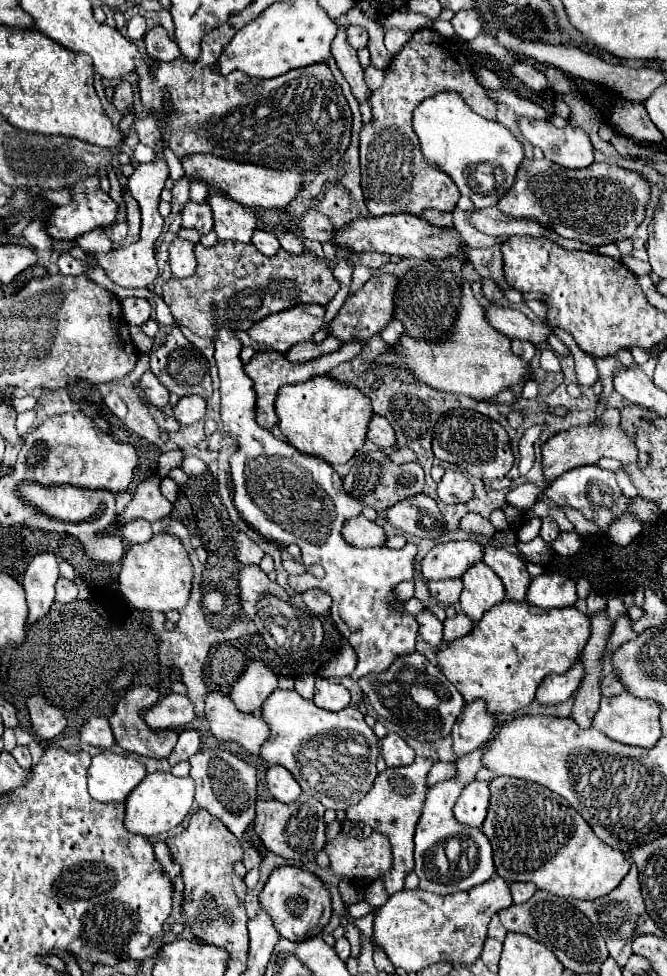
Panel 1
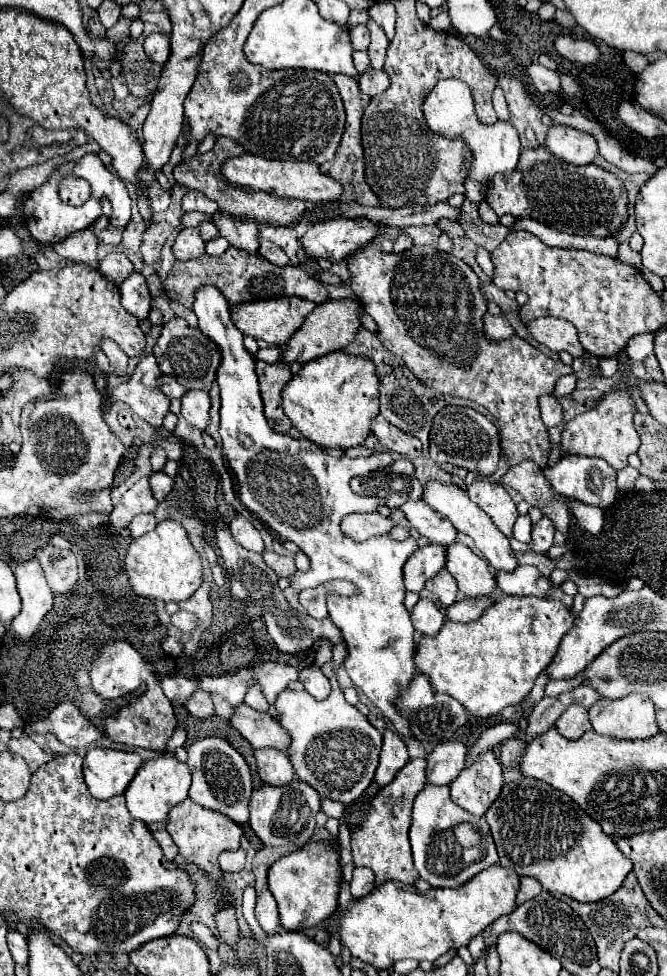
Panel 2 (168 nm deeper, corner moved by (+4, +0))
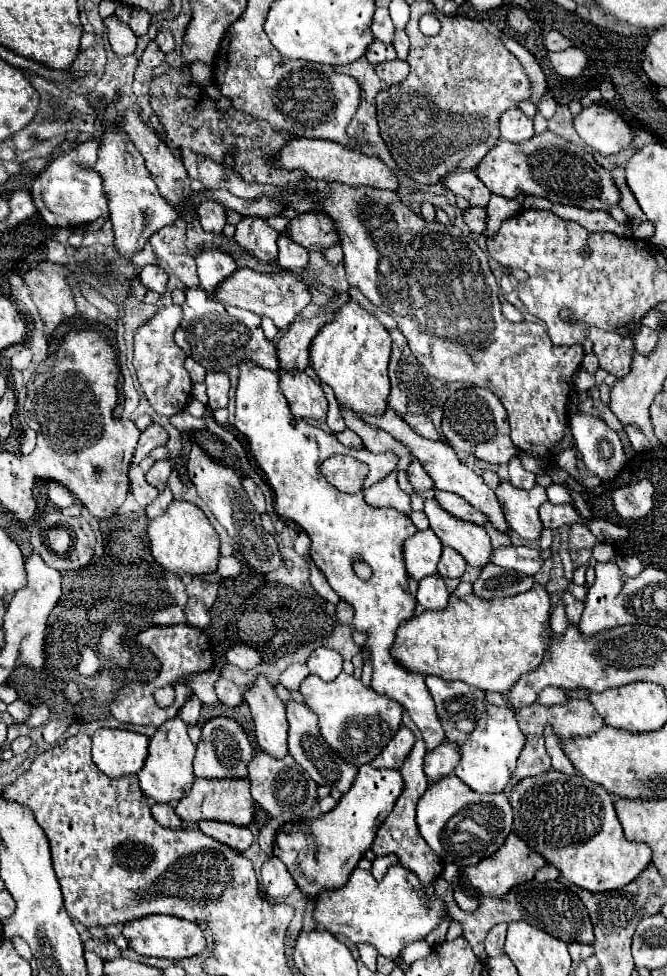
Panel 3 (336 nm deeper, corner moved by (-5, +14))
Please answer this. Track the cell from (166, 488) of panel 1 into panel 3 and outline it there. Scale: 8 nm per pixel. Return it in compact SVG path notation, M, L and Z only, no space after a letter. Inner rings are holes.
M165 460L155 462L155 464L149 468L149 472L147 472L147 482L149 482L151 486L155 486L155 488L161 492L161 490L167 486L169 474L171 474L169 462L165 462Z

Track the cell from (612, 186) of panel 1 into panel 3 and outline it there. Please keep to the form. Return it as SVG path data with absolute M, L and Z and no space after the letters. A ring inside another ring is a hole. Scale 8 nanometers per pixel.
M553 132L535 134L533 138L513 144L499 140L477 164L477 178L493 192L505 198L539 196L555 204L571 204L587 210L611 210L619 204L619 190L611 174L595 164L593 156L581 146L559 138Z

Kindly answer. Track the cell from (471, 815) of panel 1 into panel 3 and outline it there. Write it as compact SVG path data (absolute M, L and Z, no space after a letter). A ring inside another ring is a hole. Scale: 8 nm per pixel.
M427 676L425 682L427 682L427 688L429 688L433 700L441 702L439 714L443 714L443 712L453 714L453 716L439 716L441 720L457 722L465 716L477 720L477 726L467 736L467 740L459 744L461 760L459 760L459 766L455 768L455 774L461 776L461 780L479 794L491 794L491 792L503 790L509 784L511 772L515 768L515 762L517 762L523 746L527 744L527 738L515 720L515 712L505 706L489 704L485 700L485 692L481 692L479 688L467 686L465 682L447 682L437 676ZM465 776L471 776L471 778L465 778Z

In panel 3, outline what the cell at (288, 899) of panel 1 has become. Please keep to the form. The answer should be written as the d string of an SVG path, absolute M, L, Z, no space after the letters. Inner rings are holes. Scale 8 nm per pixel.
M365 764L359 768L357 780L349 792L341 796L331 812L319 818L305 818L281 826L275 836L273 854L281 858L281 862L289 868L305 898L315 900L315 896L325 892L325 888L341 888L341 884L345 884L349 872L353 872L357 862L371 848L375 832L393 810L401 790L403 778L399 770L375 770L373 766Z

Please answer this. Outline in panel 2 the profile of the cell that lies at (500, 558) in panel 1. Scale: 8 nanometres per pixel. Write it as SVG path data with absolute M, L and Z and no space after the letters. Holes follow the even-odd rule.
M432 480L432 482L426 482L426 486L424 486L424 500L436 510L436 512L440 512L444 518L448 518L458 530L462 530L462 532L466 532L468 536L472 536L472 540L474 540L474 544L478 546L478 550L484 554L484 558L488 560L488 564L490 564L490 568L498 574L498 572L510 572L510 570L516 570L518 568L518 560L514 558L514 552L512 552L512 548L510 548L510 542L508 542L508 538L494 526L494 522L474 504L474 502L470 502L470 498L468 498L468 494L464 492L464 490L460 490L458 486L444 486L444 484L440 484L440 482L436 482L436 480Z

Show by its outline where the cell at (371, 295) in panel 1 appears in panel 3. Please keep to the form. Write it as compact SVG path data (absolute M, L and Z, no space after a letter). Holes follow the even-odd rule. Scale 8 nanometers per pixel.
M321 312L309 320L295 320L277 344L279 366L285 372L303 372L309 366L309 346L323 324L333 320L333 312Z

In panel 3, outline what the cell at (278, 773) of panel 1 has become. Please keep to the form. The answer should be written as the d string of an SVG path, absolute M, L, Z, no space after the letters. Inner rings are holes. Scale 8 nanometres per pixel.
M259 674L243 696L251 708L257 744L261 746L261 750L273 754L275 758L285 756L289 722L285 716L285 704L275 692L275 684Z

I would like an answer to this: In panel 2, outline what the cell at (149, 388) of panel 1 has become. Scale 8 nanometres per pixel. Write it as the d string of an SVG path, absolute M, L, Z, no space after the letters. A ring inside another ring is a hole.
M164 374L158 378L158 388L160 388L160 392L166 394L168 398L182 398L184 392L186 392L174 378L168 378L168 376L164 376Z

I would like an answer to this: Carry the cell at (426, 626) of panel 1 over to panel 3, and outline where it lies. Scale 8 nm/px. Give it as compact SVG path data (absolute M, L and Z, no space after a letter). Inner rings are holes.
M433 574L433 576L425 576L419 582L419 590L415 598L425 610L441 610L447 606L449 592L445 588L443 578L439 574Z

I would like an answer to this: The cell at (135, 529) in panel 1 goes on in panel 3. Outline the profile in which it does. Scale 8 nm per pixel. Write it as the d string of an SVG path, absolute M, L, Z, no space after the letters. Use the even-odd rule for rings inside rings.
M165 488L165 490L159 492L159 496L147 506L147 516L149 516L149 518L157 518L157 516L161 516L161 514L167 510L167 506L171 504L171 500L173 500L171 490Z

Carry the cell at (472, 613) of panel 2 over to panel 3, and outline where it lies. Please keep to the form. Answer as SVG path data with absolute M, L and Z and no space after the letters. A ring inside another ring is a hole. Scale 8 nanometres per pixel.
M485 564L473 584L473 594L479 598L505 598L527 592L535 584L533 576L505 570L495 564Z

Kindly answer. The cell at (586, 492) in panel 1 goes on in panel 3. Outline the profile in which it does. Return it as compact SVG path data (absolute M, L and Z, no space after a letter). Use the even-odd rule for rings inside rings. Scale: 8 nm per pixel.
M581 410L571 416L569 428L575 440L575 448L583 456L589 472L597 474L603 482L613 480L625 466L619 434L609 428L599 416L585 414Z

